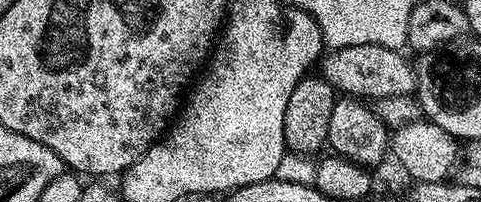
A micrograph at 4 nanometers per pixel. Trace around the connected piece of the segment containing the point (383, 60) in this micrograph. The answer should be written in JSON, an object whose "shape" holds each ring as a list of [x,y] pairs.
{"shape":[[[360,43],[360,47],[330,49],[321,58],[320,75],[339,94],[359,99],[413,94],[417,86],[416,74],[409,60],[406,61],[402,55],[399,50],[380,47],[376,43]]]}

